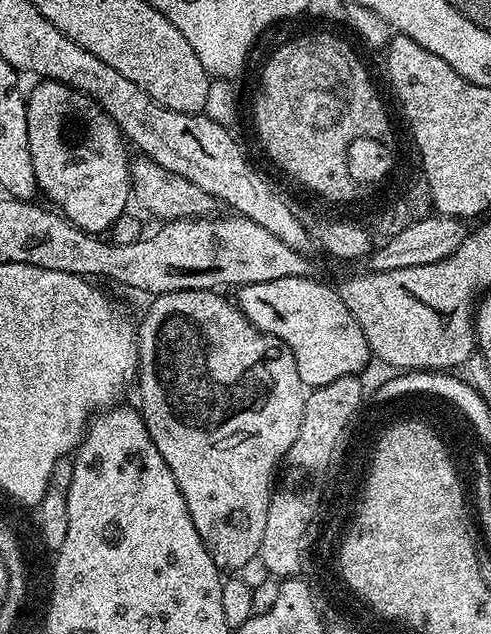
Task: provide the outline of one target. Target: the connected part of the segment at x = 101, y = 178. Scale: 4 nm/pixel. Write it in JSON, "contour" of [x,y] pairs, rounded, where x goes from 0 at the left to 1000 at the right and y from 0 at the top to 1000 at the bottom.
{"contour":[[[86,126],[71,132],[77,134],[63,145],[57,145],[53,185],[57,186],[57,224],[61,226],[61,241],[65,243],[65,262],[69,263],[69,279],[77,289],[79,304],[88,311],[94,308],[104,315],[100,320],[124,339],[132,341],[145,353],[155,355],[159,360],[169,360],[169,363],[185,369],[222,368],[224,358],[236,350],[236,344],[244,344],[251,334],[259,333],[263,322],[257,320],[267,320],[269,315],[269,298],[265,293],[265,260],[269,252],[267,248],[257,248],[257,233],[261,235],[259,222],[253,219],[238,197],[232,196],[230,186],[187,153],[159,145],[155,140],[143,137],[141,132],[124,132],[118,126]]]}

